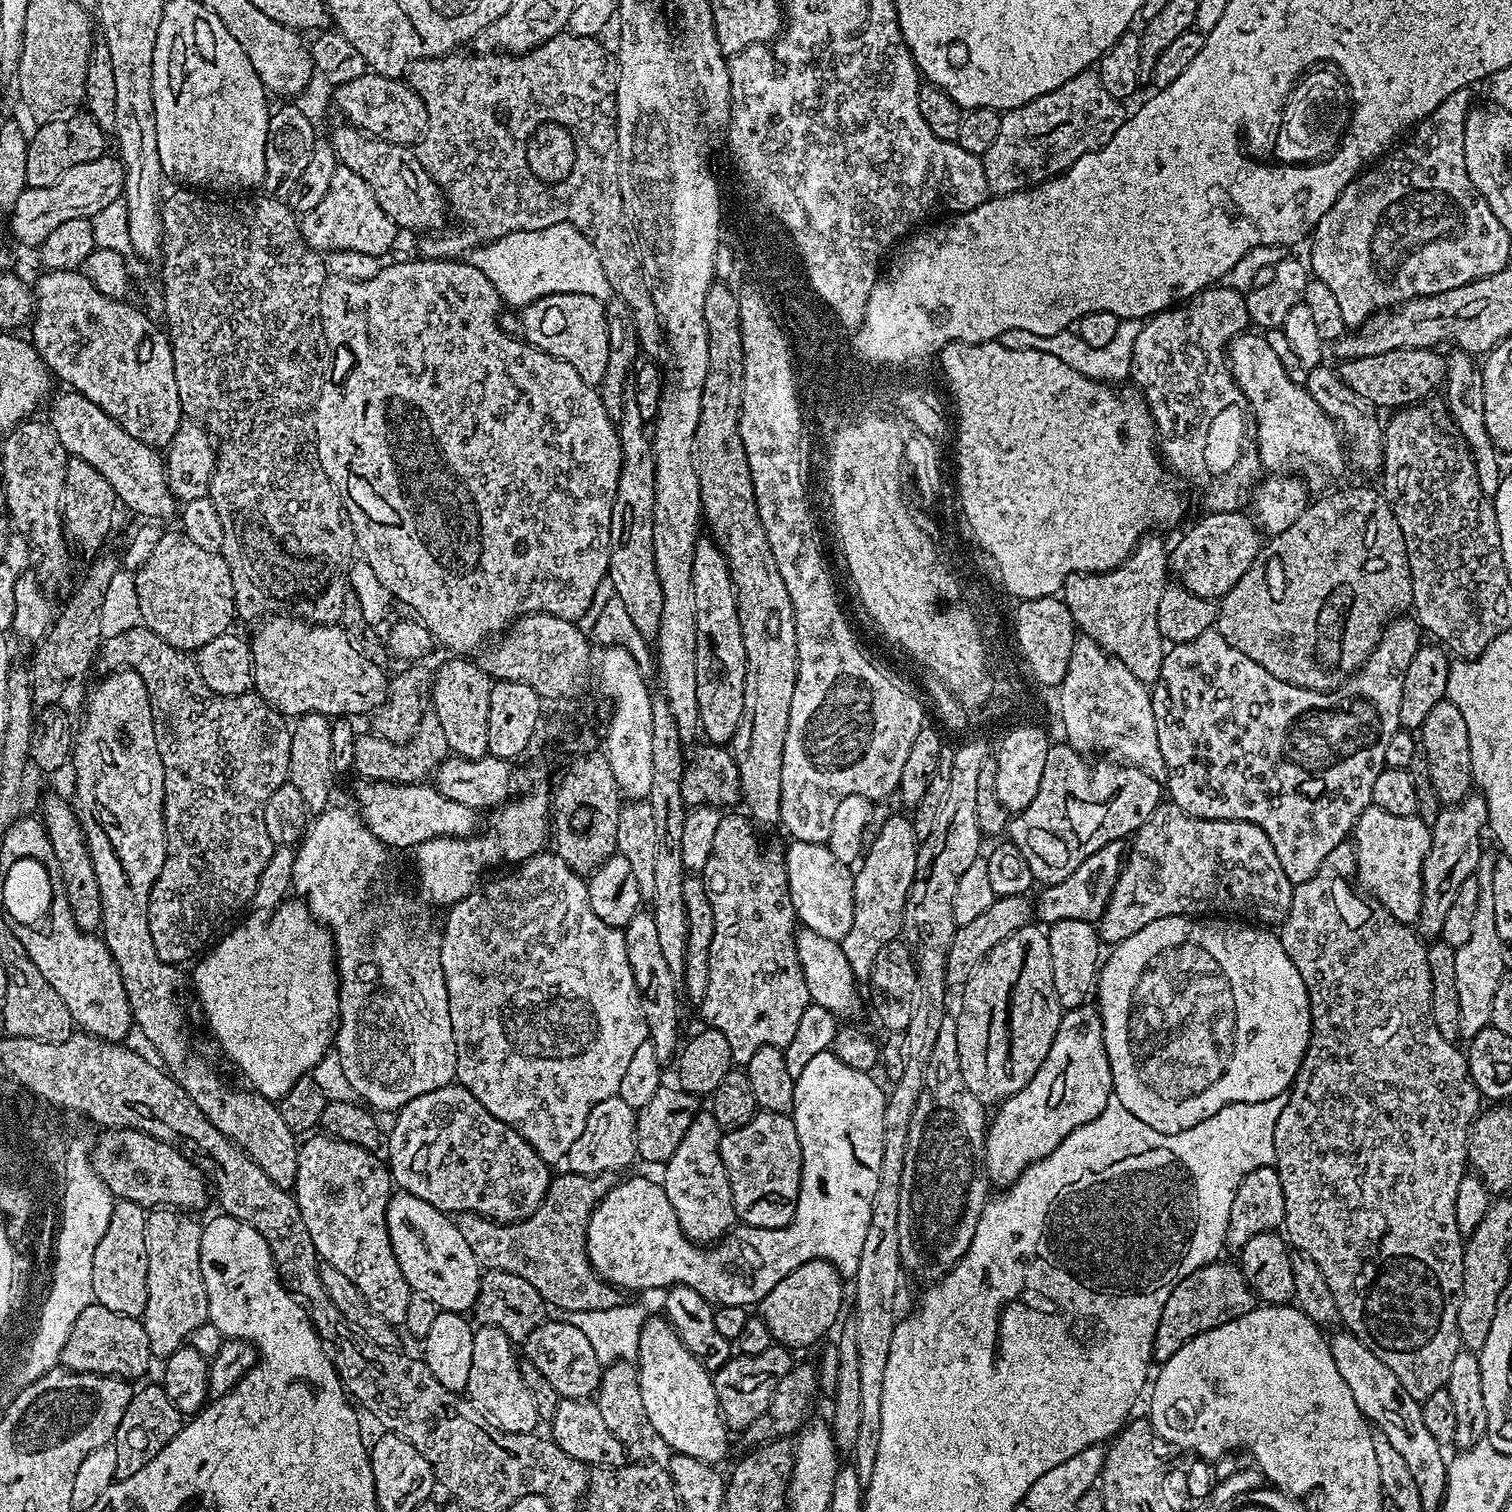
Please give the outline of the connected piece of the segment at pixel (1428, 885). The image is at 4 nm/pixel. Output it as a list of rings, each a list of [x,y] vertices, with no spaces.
[[[1469,794],[1451,806],[1441,808],[1444,809],[1437,814],[1436,824],[1431,825],[1432,846],[1424,859],[1424,898],[1418,921],[1421,933],[1442,932],[1450,908],[1459,901],[1461,893],[1465,891],[1464,883],[1477,875],[1482,857],[1480,835],[1484,832],[1484,824],[1486,828],[1490,820],[1488,798],[1483,794]]]

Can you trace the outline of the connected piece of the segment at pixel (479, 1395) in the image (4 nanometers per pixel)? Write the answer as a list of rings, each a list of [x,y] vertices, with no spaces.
[[[477,1327],[474,1331],[474,1358],[470,1358],[470,1378],[466,1389],[467,1399],[478,1409],[491,1424],[493,1429],[501,1432],[537,1431],[536,1425],[541,1423],[534,1394],[526,1388],[519,1374],[518,1352],[516,1354],[513,1341],[497,1328]]]

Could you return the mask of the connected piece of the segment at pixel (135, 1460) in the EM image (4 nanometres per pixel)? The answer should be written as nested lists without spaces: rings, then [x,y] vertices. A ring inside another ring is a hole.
[[[159,1383],[148,1384],[141,1392],[140,1389],[133,1391],[132,1400],[126,1406],[115,1430],[114,1445],[117,1450],[115,1479],[125,1480],[130,1478],[130,1474],[138,1474],[138,1470],[142,1470],[142,1466],[146,1466],[146,1462],[150,1462],[150,1458],[154,1458],[154,1454],[158,1454],[158,1450],[162,1450],[162,1446],[166,1446],[170,1438],[174,1438],[174,1434],[178,1434],[181,1426],[182,1414],[170,1402],[170,1398],[166,1398]]]

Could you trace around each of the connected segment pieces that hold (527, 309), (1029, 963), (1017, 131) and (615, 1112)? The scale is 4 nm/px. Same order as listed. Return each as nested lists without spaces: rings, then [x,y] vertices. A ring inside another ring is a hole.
[[[556,293],[553,296],[544,296],[524,306],[519,313],[520,324],[524,327],[523,339],[532,347],[557,356],[559,360],[565,360],[570,366],[574,366],[582,382],[598,386],[606,374],[606,362],[610,358],[610,334],[604,313],[605,307],[605,301],[594,298],[588,293]]]
[[[1035,923],[1028,924],[994,946],[994,950],[990,950],[987,958],[974,969],[962,989],[964,997],[960,1000],[960,1012],[956,1016],[958,1062],[969,1094],[984,1106],[996,1106],[1008,1100],[1018,1094],[1018,1090],[1022,1090],[1030,1078],[1034,1078],[1038,1066],[1042,1066],[1046,1054],[1050,1054],[1054,1034],[1060,1025],[1062,1009],[1054,994],[1048,933],[1043,927],[1036,927]]]
[[[1089,70],[1079,72],[1070,82],[1062,82],[1058,90],[1042,94],[1037,100],[1001,115],[1001,125],[994,144],[982,156],[987,191],[992,196],[1009,196],[1026,188],[1043,184],[1088,152],[1096,152],[1123,126],[1125,105],[1114,99],[1102,86],[1099,75]]]
[[[619,1094],[598,1102],[598,1106],[590,1110],[590,1118],[586,1118],[586,1130],[582,1130],[582,1134],[578,1134],[578,1142],[570,1146],[566,1157],[567,1171],[576,1172],[582,1178],[595,1178],[613,1174],[631,1160],[635,1161],[636,1114],[637,1109],[626,1106]]]

